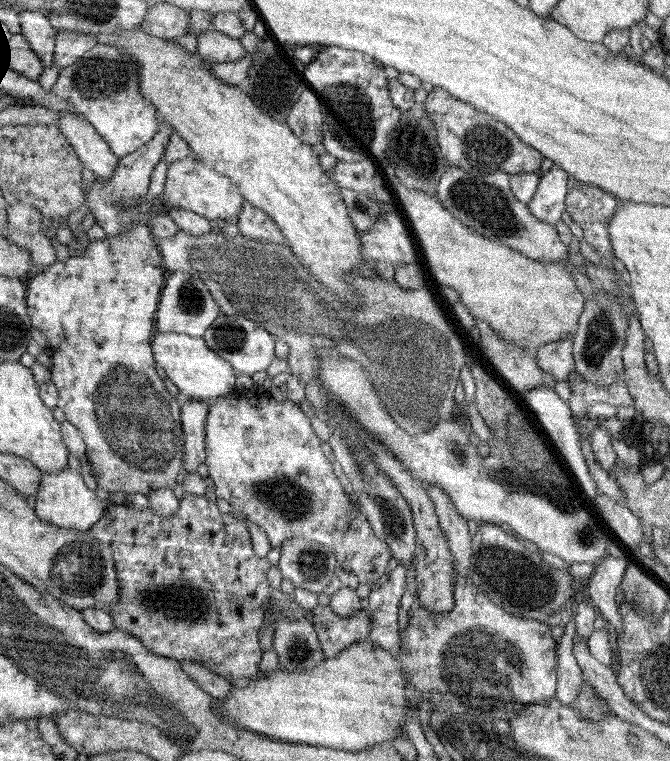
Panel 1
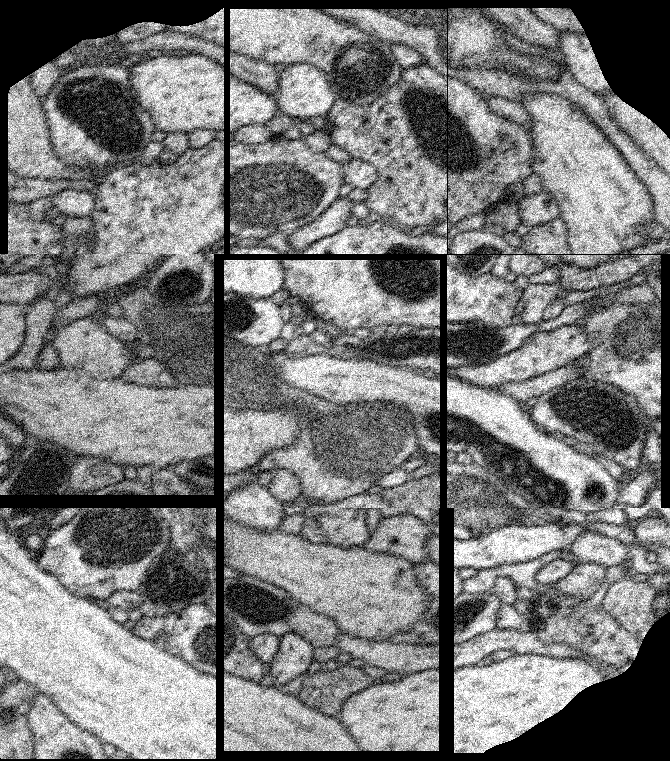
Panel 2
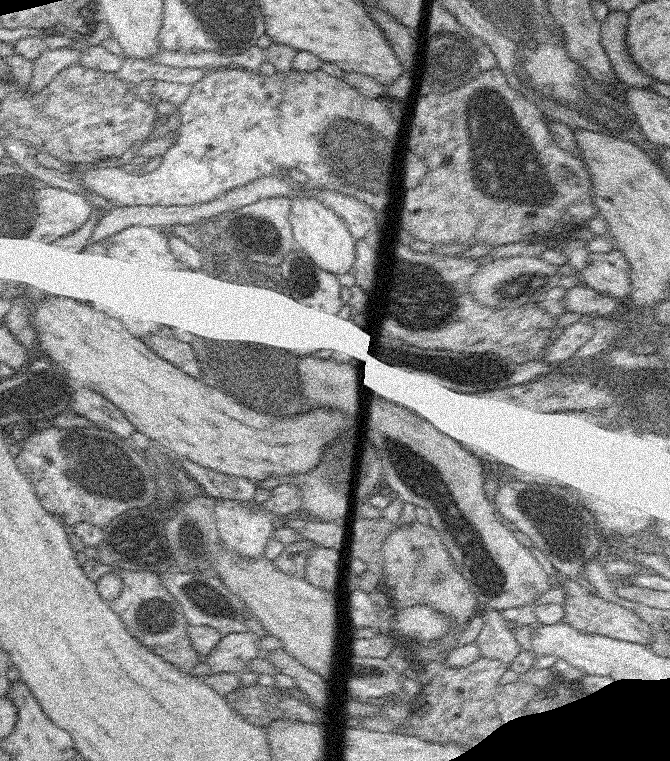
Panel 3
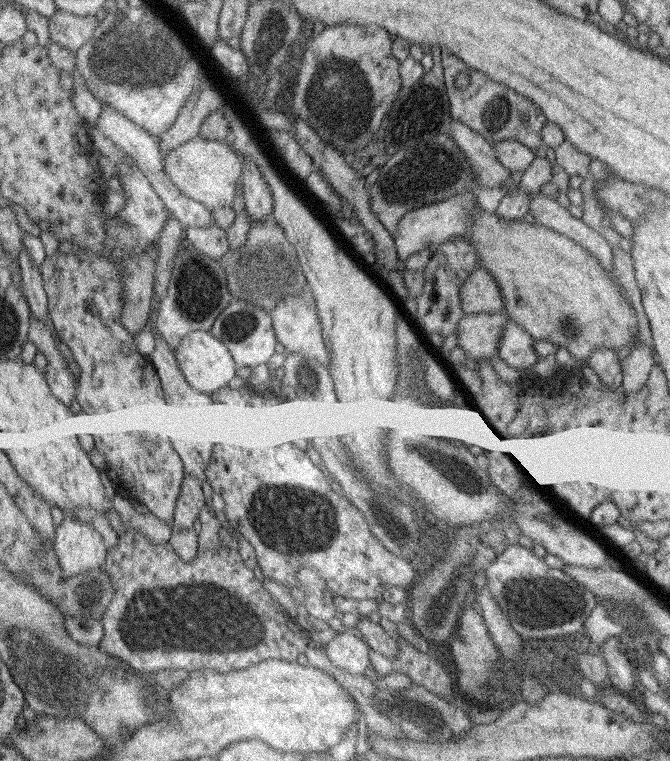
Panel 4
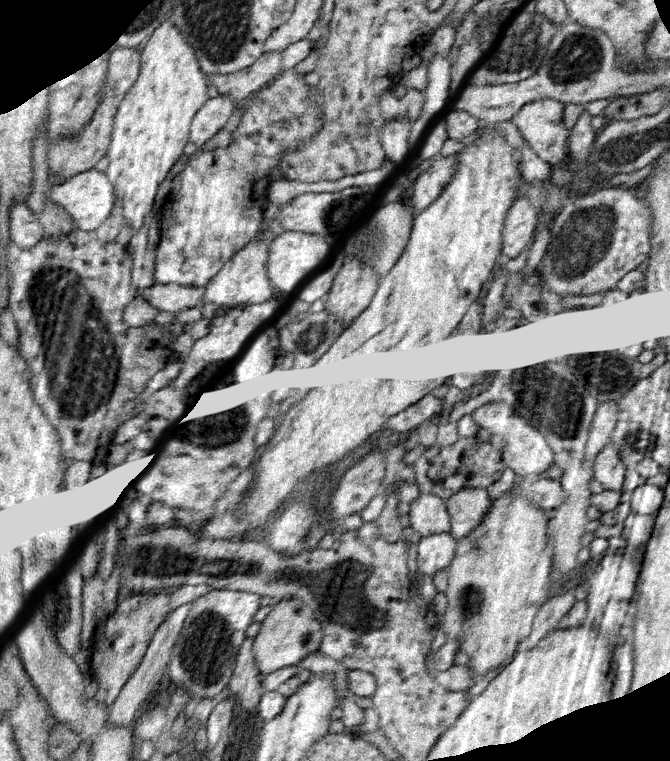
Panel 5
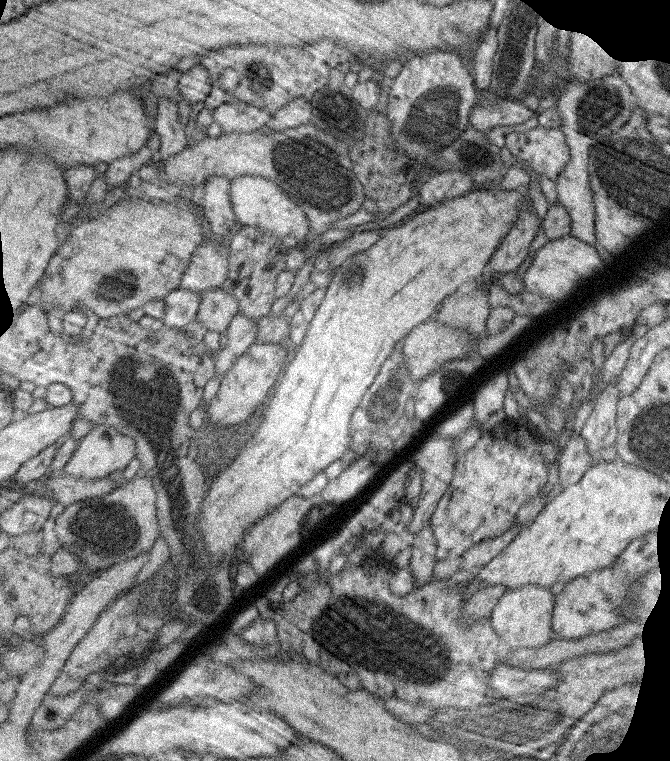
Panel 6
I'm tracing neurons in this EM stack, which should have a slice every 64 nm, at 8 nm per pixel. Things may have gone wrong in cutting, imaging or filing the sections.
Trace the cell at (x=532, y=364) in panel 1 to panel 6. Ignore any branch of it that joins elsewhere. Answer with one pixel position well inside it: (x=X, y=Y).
(x=217, y=309)

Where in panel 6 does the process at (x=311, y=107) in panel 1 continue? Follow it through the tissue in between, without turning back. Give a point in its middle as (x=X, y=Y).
(x=453, y=184)

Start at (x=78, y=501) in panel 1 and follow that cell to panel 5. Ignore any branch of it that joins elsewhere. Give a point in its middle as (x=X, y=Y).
(x=86, y=198)

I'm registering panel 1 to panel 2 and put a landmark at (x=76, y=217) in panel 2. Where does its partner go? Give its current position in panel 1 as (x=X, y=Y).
(x=50, y=248)

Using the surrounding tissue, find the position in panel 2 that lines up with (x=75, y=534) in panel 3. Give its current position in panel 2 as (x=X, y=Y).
(x=113, y=609)

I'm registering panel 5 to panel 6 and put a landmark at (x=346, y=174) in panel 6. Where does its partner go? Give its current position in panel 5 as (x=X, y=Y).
(x=548, y=371)

